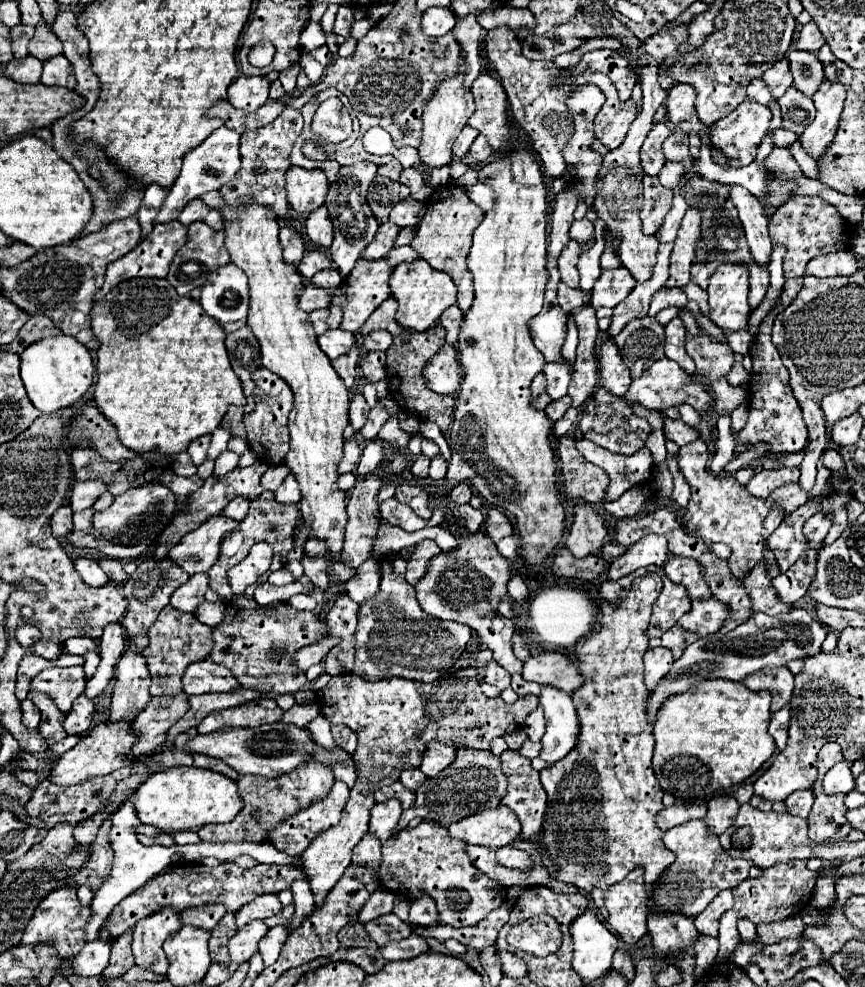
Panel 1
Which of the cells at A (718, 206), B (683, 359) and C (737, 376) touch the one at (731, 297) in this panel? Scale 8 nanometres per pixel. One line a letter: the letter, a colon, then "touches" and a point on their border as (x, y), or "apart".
A: touches (748, 278)
B: apart
C: apart

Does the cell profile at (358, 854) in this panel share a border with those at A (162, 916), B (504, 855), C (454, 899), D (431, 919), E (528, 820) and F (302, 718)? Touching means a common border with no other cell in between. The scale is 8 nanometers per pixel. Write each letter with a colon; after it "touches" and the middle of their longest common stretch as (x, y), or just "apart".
A: apart
B: apart
C: touches (381, 857)
D: apart
E: apart
F: apart

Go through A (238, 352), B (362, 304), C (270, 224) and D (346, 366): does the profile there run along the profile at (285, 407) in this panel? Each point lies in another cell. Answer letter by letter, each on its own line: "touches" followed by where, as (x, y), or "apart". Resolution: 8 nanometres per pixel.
A: touches (253, 380)
B: apart
C: touches (292, 405)
D: apart

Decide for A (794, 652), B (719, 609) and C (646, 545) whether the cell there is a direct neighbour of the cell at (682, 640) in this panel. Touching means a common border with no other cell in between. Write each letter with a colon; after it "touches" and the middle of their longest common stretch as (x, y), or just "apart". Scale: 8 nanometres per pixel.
A: touches (687, 647)
B: touches (689, 630)
C: apart

